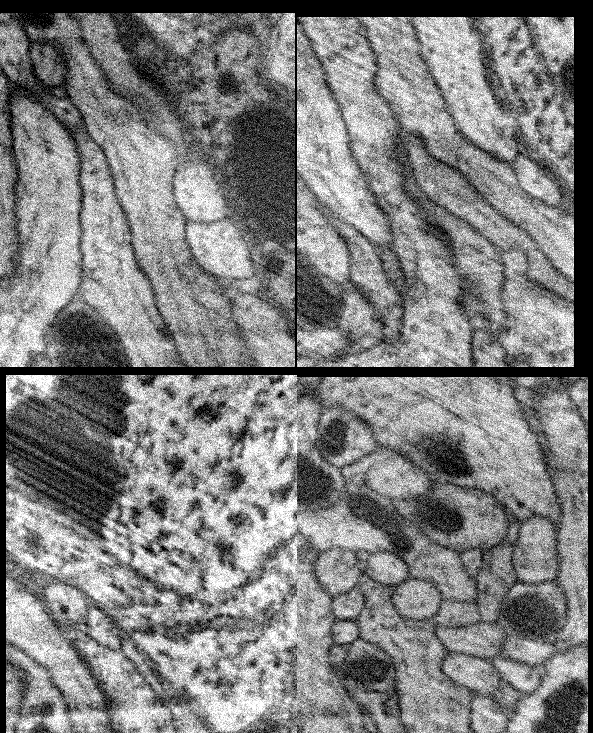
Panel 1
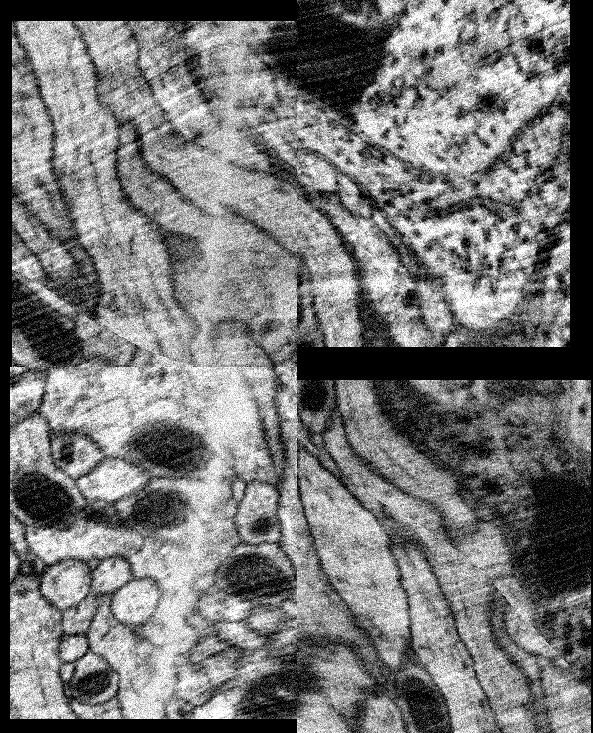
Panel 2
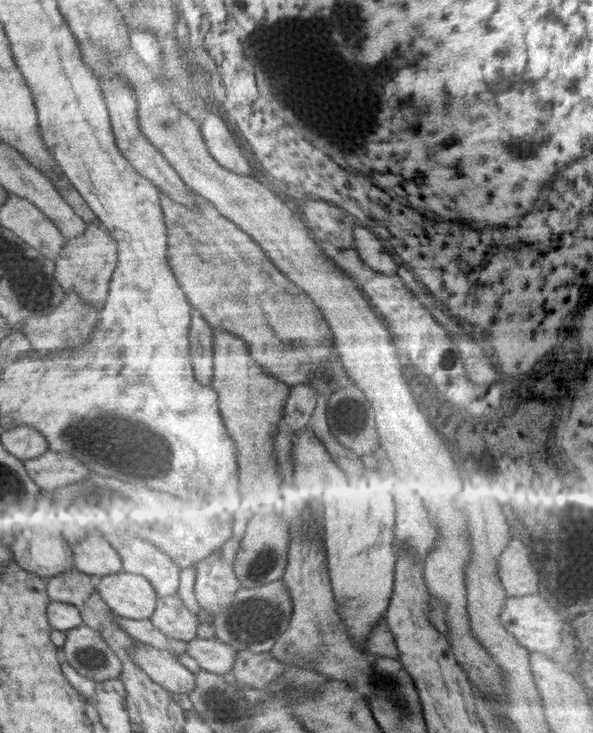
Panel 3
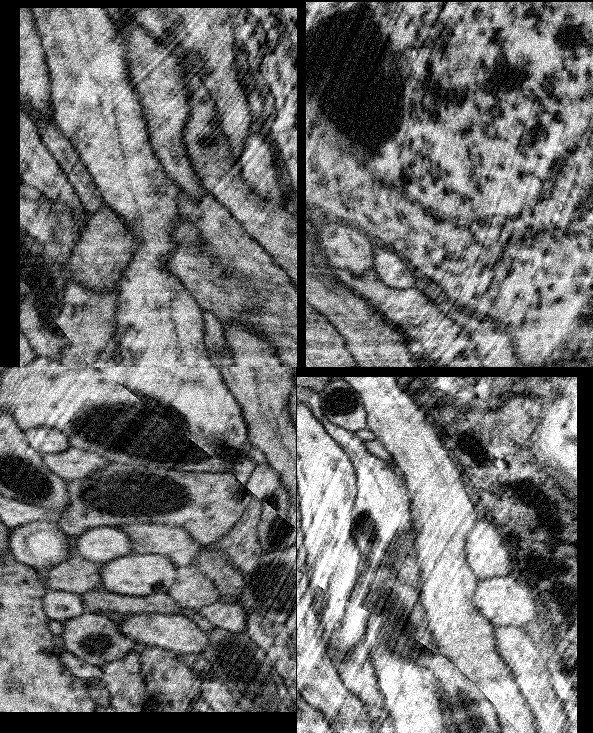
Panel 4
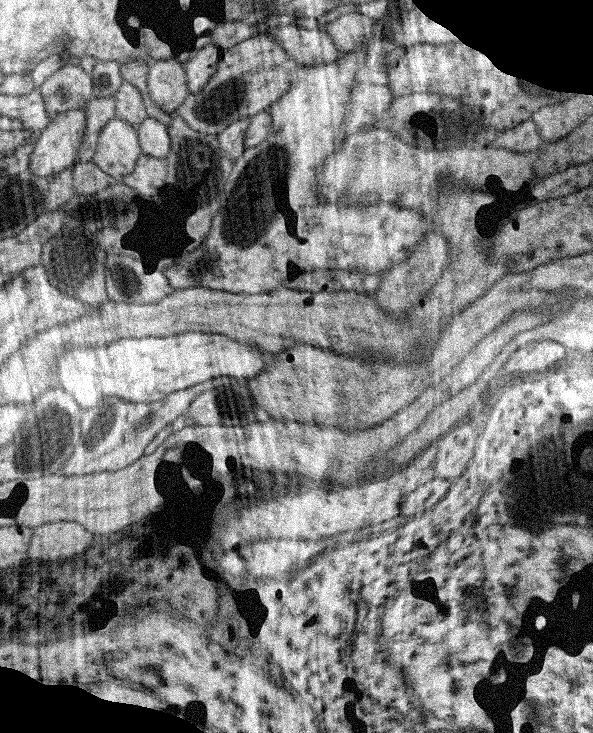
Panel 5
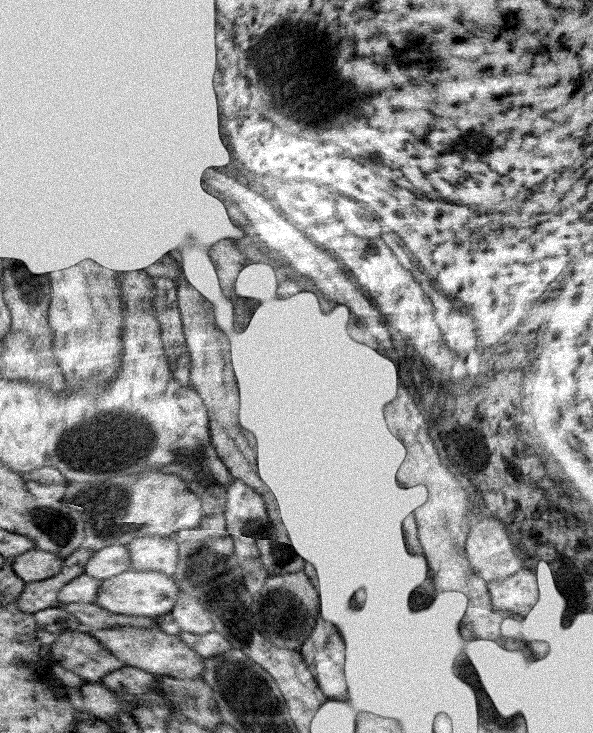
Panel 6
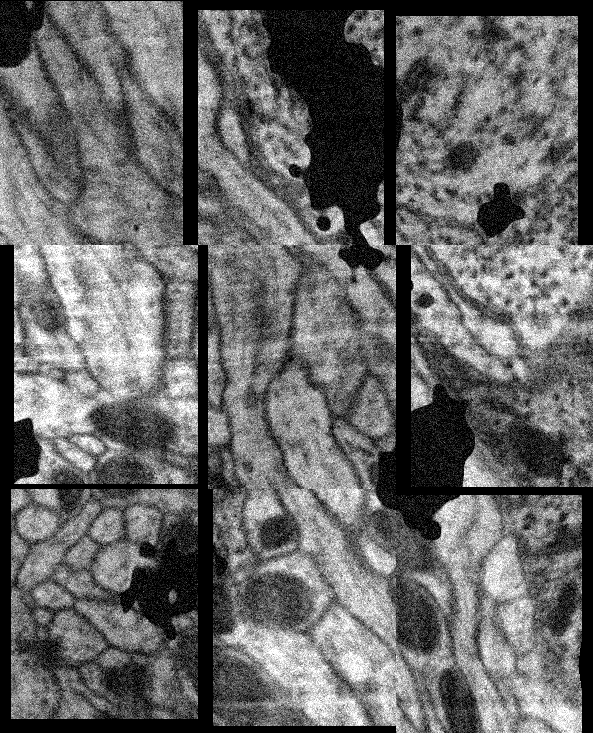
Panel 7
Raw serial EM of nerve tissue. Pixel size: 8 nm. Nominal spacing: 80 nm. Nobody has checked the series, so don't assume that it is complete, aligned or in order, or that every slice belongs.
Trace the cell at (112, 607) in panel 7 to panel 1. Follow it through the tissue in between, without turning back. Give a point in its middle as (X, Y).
(478, 674)

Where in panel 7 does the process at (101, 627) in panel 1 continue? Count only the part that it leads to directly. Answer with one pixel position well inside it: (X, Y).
(375, 239)

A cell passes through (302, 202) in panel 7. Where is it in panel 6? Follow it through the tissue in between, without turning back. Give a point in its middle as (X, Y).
(304, 202)

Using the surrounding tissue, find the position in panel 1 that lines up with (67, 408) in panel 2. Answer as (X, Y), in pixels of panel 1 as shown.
(337, 399)

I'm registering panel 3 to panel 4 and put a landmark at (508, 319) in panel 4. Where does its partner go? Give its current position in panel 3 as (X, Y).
(488, 327)

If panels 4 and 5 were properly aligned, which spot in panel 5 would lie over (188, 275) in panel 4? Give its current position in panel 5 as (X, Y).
(416, 276)

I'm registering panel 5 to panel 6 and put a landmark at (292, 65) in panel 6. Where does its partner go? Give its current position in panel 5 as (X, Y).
(588, 459)

